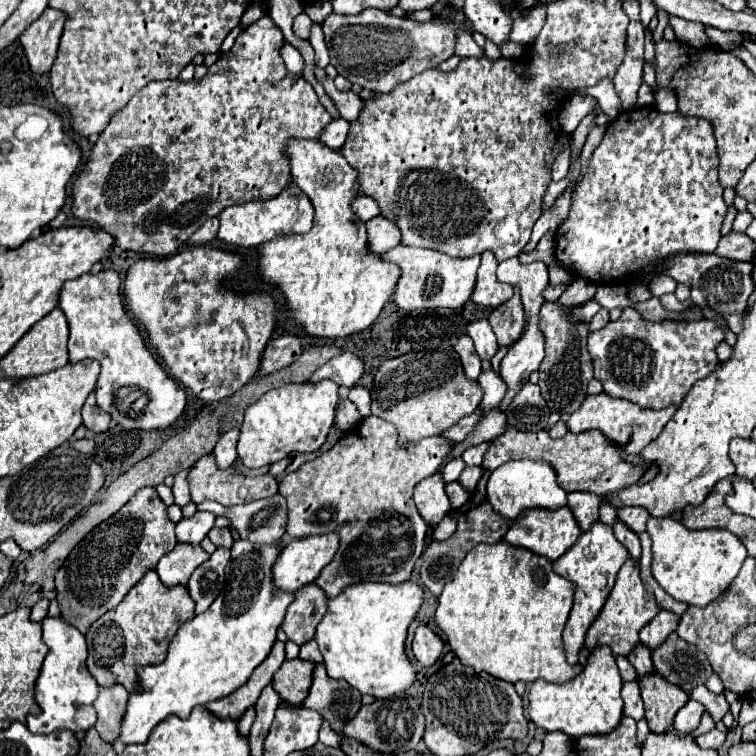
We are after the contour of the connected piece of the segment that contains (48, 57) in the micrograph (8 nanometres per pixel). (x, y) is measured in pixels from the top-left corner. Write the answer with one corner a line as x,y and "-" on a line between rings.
47,9
29,29
19,37
19,43
29,61
29,69
37,75
49,73
57,59
57,47
63,31
63,13

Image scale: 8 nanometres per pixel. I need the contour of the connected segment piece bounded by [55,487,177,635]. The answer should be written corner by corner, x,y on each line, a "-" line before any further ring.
153,487
139,489
111,519
85,535
57,571
55,587
61,617
85,635
93,621
115,609
129,589
135,587
149,569
155,569
159,559
175,545
175,523
167,517
167,505

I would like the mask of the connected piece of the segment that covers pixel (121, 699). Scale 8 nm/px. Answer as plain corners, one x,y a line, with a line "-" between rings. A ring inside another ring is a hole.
113,685
111,689
99,691
99,697
95,701
95,711
97,711
95,729
109,743
115,743
119,739
127,699
129,693
127,689
123,689
123,685

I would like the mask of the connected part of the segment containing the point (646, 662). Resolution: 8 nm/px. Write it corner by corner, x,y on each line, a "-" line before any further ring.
637,645
629,657
629,663
637,671
637,679
653,673
653,661
651,661
651,651
643,649
643,645

